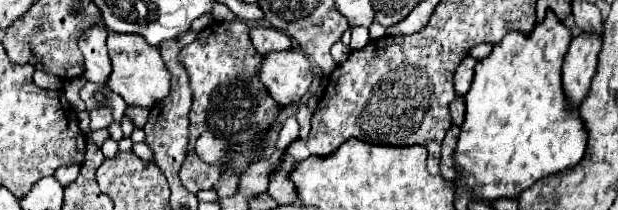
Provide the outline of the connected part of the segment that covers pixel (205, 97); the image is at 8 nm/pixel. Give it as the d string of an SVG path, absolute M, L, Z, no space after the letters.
M241 20L215 22L207 26L203 32L199 32L195 42L183 48L179 58L191 76L193 90L187 158L181 166L179 178L189 192L197 194L199 190L209 190L221 176L221 168L217 164L209 166L195 154L195 140L199 138L199 134L203 130L213 130L231 142L255 140L259 130L265 132L267 128L271 128L271 124L279 116L279 106L273 102L273 98L257 78L257 70L263 58L251 44L249 26Z

